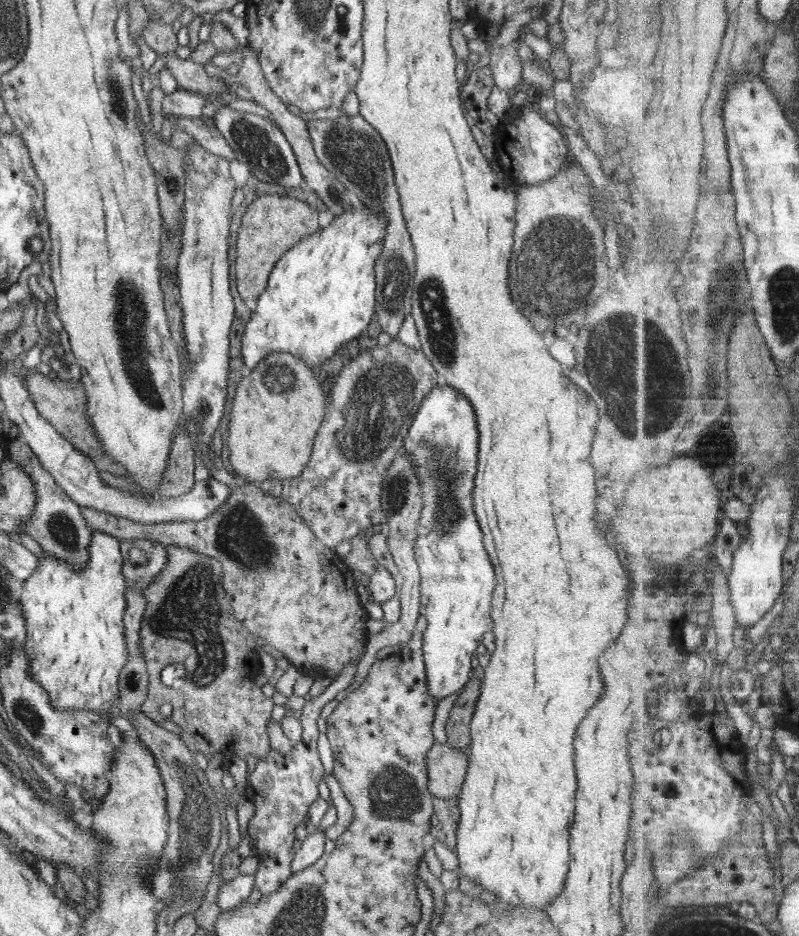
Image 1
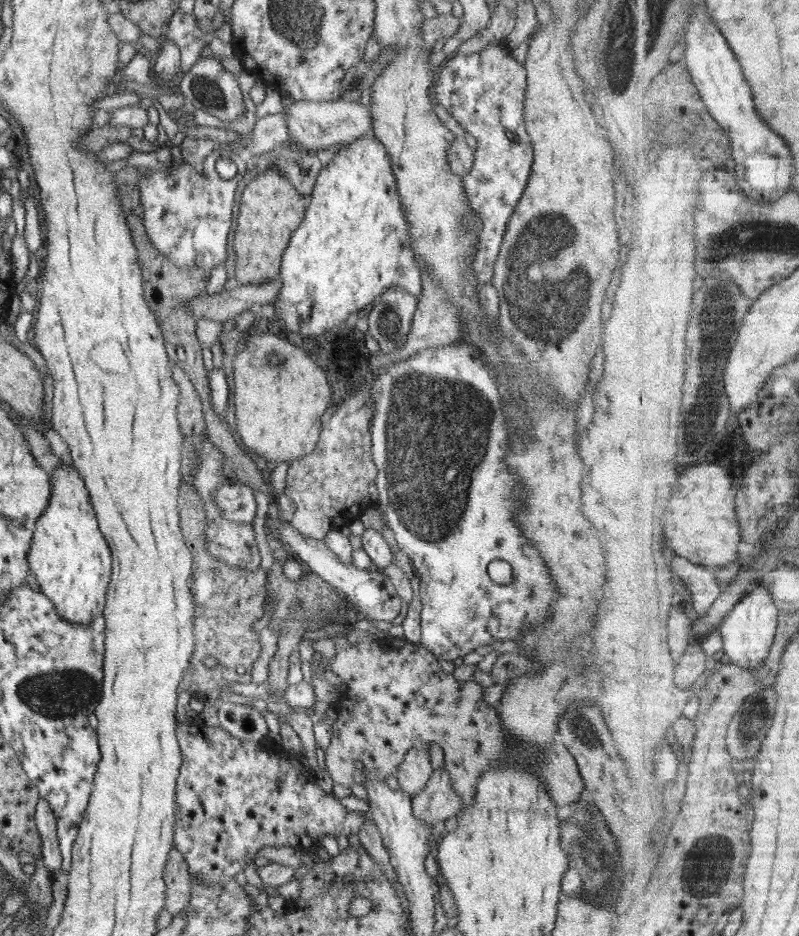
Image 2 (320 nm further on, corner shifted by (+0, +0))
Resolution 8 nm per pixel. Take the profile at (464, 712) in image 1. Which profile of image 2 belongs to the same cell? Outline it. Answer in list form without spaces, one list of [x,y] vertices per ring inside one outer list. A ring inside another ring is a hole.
[[[443,764],[434,768],[423,790],[410,798],[413,817],[425,825],[457,817],[461,810],[461,801],[451,786],[453,784],[449,770],[445,770]]]

